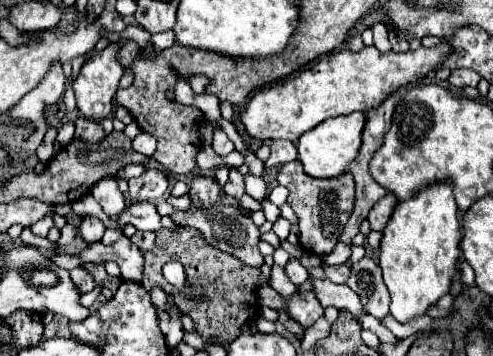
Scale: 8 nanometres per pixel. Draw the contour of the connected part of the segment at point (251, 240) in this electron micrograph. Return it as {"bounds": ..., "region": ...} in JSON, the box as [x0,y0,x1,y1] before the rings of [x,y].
{"bounds":[170,174,264,266],"region":[[[208,174],[208,176],[194,176],[192,182],[190,182],[188,196],[190,196],[190,208],[184,210],[184,212],[170,214],[174,224],[198,230],[210,246],[240,258],[248,266],[262,266],[264,260],[262,260],[262,254],[258,250],[260,228],[252,222],[250,216],[244,216],[240,212],[238,204],[226,206],[222,202],[222,198],[220,198],[220,184],[212,178],[212,174]]]}

